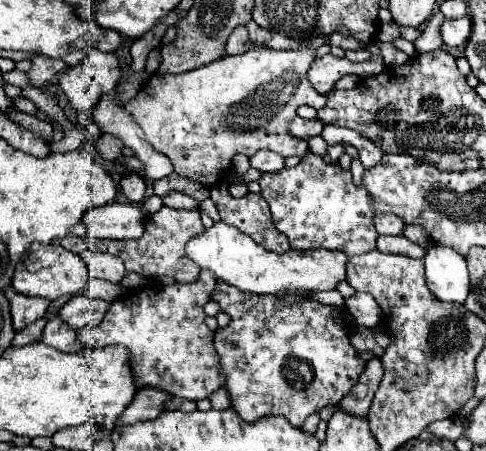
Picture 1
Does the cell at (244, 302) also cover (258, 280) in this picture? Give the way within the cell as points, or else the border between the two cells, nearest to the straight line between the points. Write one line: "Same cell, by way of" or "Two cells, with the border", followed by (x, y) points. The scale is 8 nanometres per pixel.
Two cells, with the border (217, 280), (225, 281), (228, 285), (233, 285), (242, 291), (255, 293), (256, 295), (280, 295)

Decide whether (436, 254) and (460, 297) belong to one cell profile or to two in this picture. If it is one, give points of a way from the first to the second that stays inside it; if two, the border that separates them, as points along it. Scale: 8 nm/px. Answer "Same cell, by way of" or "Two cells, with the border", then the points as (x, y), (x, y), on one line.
Same cell, by way of (451, 274)

